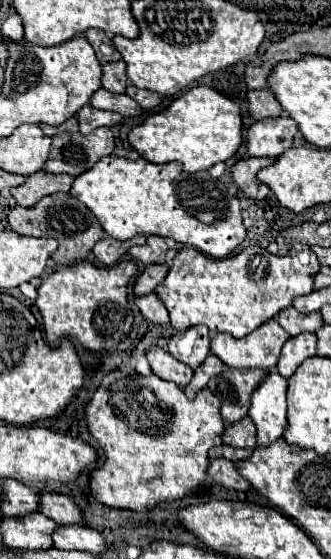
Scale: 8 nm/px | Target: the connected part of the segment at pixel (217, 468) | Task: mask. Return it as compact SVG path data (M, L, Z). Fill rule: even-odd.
M212 458L208 464L208 478L212 478L212 482L222 484L226 488L234 488L234 490L248 490L250 484L246 480L242 480L242 476L236 472L234 462L226 460L226 458Z

